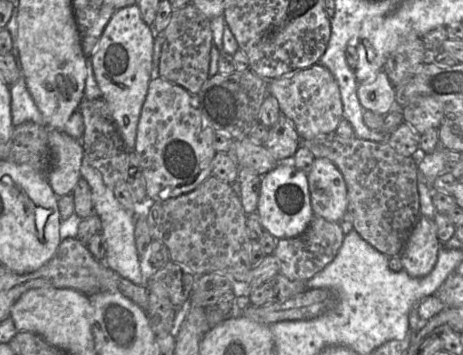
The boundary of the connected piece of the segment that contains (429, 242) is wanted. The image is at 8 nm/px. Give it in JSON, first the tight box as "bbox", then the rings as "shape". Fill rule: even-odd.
{"bbox":[400,215,440,277],"shape":[[[420,215],[405,242],[400,258],[411,277],[424,277],[435,266],[440,242],[433,219]]]}

